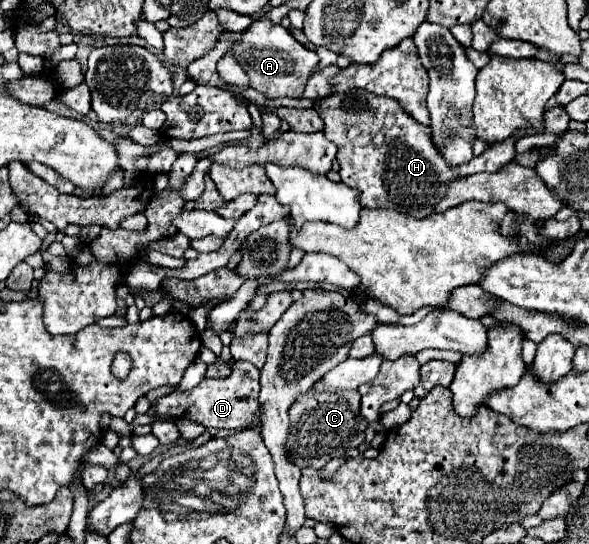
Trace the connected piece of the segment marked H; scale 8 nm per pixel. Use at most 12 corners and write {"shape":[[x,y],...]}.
{"shape":[[359,89],[315,101],[361,205],[435,213],[517,137],[447,167],[429,127]]}

